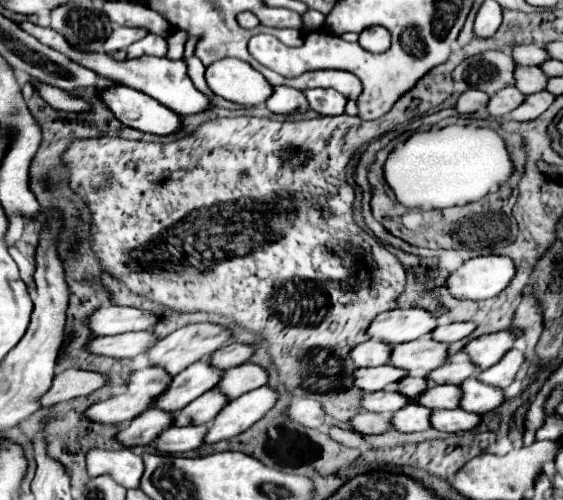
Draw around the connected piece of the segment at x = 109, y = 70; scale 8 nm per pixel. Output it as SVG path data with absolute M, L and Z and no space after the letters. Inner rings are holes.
M21 23L21 29L29 31L33 37L37 37L41 43L61 51L63 55L67 55L69 59L77 61L77 63L83 63L85 67L101 73L103 77L109 77L109 79L115 79L117 83L121 85L127 85L127 87L133 87L141 93L147 93L151 95L153 99L165 103L169 109L177 111L179 115L195 115L195 113L203 113L203 111L209 111L215 107L215 103L211 101L209 95L201 93L199 89L195 89L195 85L191 83L189 75L187 75L187 65L183 63L183 59L177 59L177 61L171 61L167 57L139 57L139 59L125 59L125 61L115 61L111 59L109 55L105 53L83 53L83 51L75 51L57 31L49 29L49 27L39 27L39 25L33 25L33 23Z

